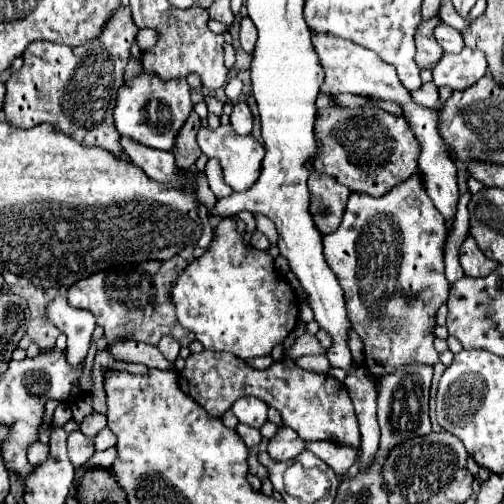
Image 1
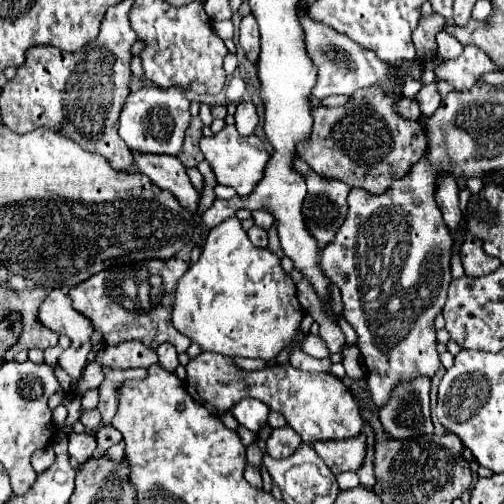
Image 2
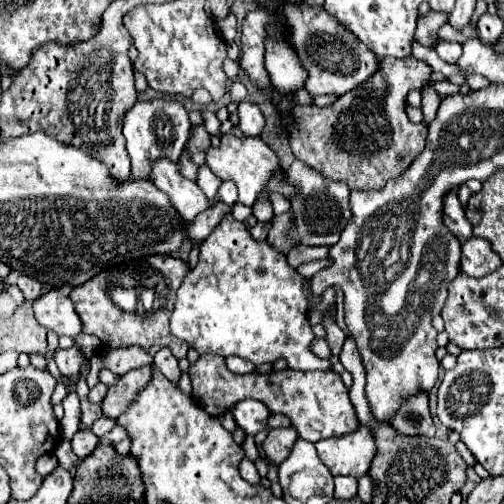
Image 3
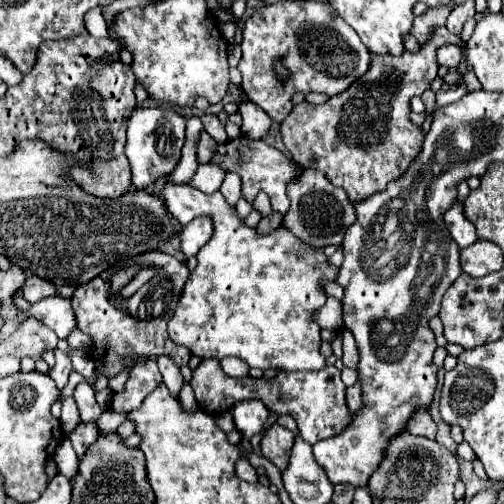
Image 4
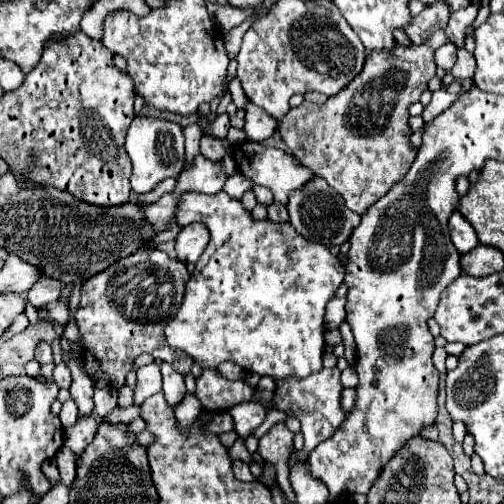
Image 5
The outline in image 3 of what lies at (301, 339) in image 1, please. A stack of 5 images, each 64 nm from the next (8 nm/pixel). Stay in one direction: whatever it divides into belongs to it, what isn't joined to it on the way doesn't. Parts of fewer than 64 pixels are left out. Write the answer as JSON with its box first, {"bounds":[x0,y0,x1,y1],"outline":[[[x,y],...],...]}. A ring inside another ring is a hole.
{"bounds":[312,338,332,358],"outline":[[[324,338],[312,340],[312,352],[314,352],[316,356],[322,356],[322,358],[330,358],[330,356],[332,356],[330,346],[328,346],[328,342],[326,342]]]}

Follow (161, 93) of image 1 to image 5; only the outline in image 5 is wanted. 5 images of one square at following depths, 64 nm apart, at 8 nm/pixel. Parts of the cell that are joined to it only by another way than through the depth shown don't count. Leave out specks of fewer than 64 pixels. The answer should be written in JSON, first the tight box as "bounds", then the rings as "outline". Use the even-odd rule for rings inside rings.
{"bounds":[124,116,184,194],"outline":[[[136,116],[130,124],[126,144],[124,144],[130,160],[132,160],[132,190],[136,194],[150,192],[158,182],[164,178],[176,176],[182,166],[184,166],[184,134],[182,126],[162,120],[162,118],[152,118],[152,116]]]}

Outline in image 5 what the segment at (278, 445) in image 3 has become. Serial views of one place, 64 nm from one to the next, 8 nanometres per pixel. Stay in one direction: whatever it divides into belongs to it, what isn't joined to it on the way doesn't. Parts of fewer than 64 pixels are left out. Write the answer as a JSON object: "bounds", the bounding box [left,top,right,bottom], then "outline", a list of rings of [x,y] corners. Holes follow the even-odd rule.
{"bounds":[258,422,294,484],"outline":[[[282,422],[280,424],[274,424],[270,428],[270,432],[260,438],[258,452],[260,452],[260,456],[268,464],[272,464],[276,468],[278,484],[286,484],[288,482],[288,474],[290,474],[288,458],[290,458],[290,454],[294,450],[292,438],[294,438],[294,434]]]}

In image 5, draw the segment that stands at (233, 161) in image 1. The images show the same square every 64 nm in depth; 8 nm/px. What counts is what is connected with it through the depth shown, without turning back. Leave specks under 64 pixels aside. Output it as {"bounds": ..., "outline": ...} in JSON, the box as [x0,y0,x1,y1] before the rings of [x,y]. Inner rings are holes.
{"bounds":[232,140,312,206],"outline":[[[246,140],[242,144],[232,146],[232,158],[238,166],[238,170],[254,184],[254,186],[266,186],[268,190],[272,190],[274,194],[274,202],[286,206],[288,194],[296,188],[302,188],[310,178],[312,178],[312,170],[308,170],[306,166],[302,166],[300,162],[296,162],[294,156],[286,154],[284,150],[278,148],[270,148],[270,146],[262,146],[260,142],[252,142]]]}

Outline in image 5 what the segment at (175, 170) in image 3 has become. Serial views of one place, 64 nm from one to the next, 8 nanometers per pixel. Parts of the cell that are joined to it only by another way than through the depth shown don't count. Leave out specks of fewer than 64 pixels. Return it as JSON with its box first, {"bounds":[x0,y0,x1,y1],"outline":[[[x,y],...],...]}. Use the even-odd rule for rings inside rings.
{"bounds":[166,192,344,380],"outline":[[[182,192],[178,196],[178,202],[176,202],[176,222],[180,226],[186,226],[190,222],[202,222],[208,226],[210,230],[210,244],[206,246],[206,250],[202,252],[202,256],[198,258],[196,262],[196,270],[192,272],[188,284],[186,284],[186,294],[184,294],[184,300],[182,300],[182,306],[178,310],[178,314],[172,318],[172,322],[166,326],[166,340],[172,348],[176,350],[184,350],[188,352],[194,362],[198,362],[202,368],[216,368],[220,362],[226,362],[226,360],[232,360],[236,362],[238,366],[242,366],[244,370],[248,372],[258,372],[260,376],[272,376],[274,380],[282,380],[282,378],[288,378],[288,376],[296,376],[296,378],[304,378],[312,372],[318,372],[322,368],[322,350],[324,350],[324,308],[326,308],[326,302],[334,296],[336,288],[342,284],[344,280],[344,266],[340,264],[340,260],[336,256],[330,254],[330,250],[324,246],[324,244],[312,244],[308,240],[304,240],[294,228],[292,224],[288,222],[282,222],[282,224],[272,224],[268,220],[252,220],[250,212],[246,212],[242,208],[242,204],[238,200],[232,200],[226,192],[218,192],[218,194],[212,194],[212,196],[204,196],[200,192]]]}

